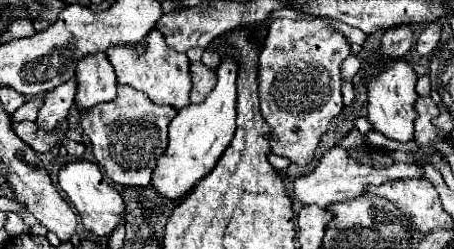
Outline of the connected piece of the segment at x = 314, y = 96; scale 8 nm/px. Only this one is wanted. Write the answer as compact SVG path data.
M273 19L259 53L259 101L271 127L271 151L305 167L329 121L343 109L339 67L351 53L349 41L323 19Z

